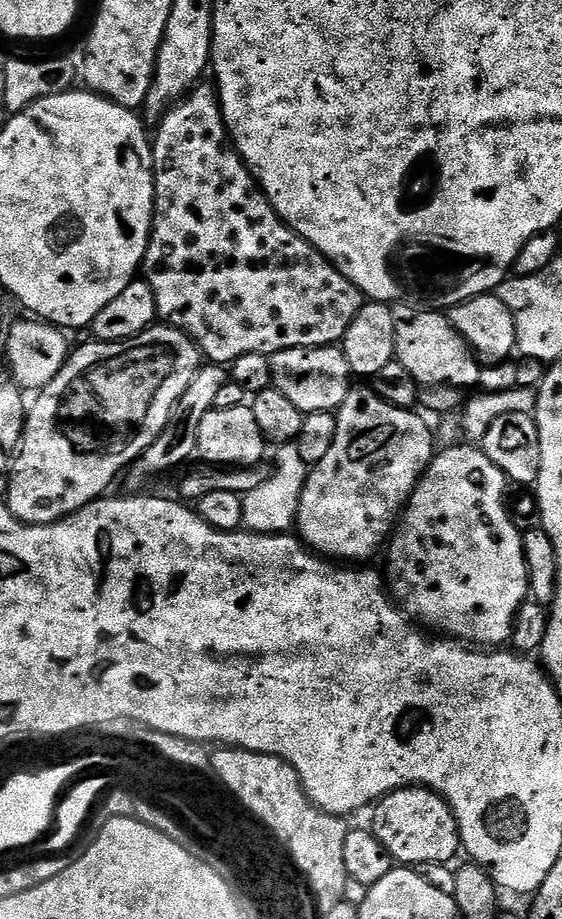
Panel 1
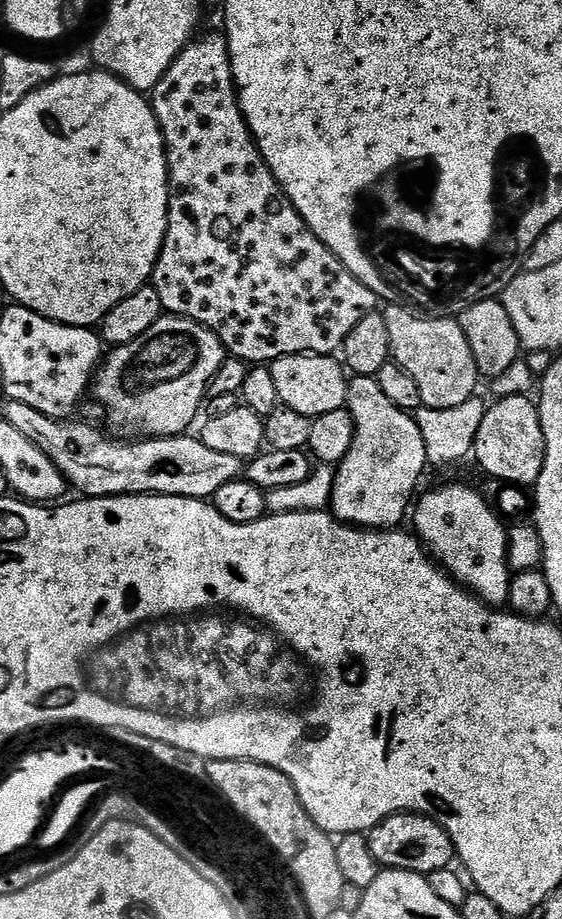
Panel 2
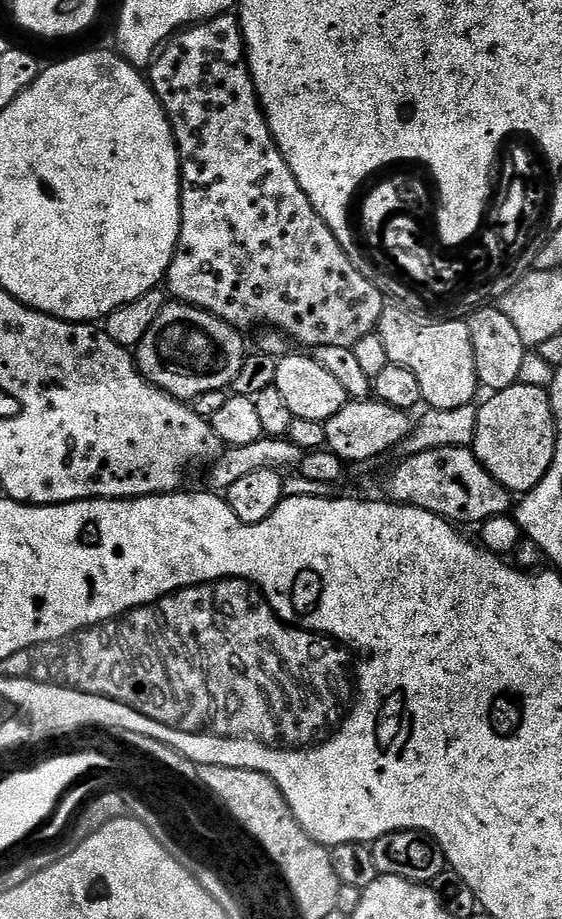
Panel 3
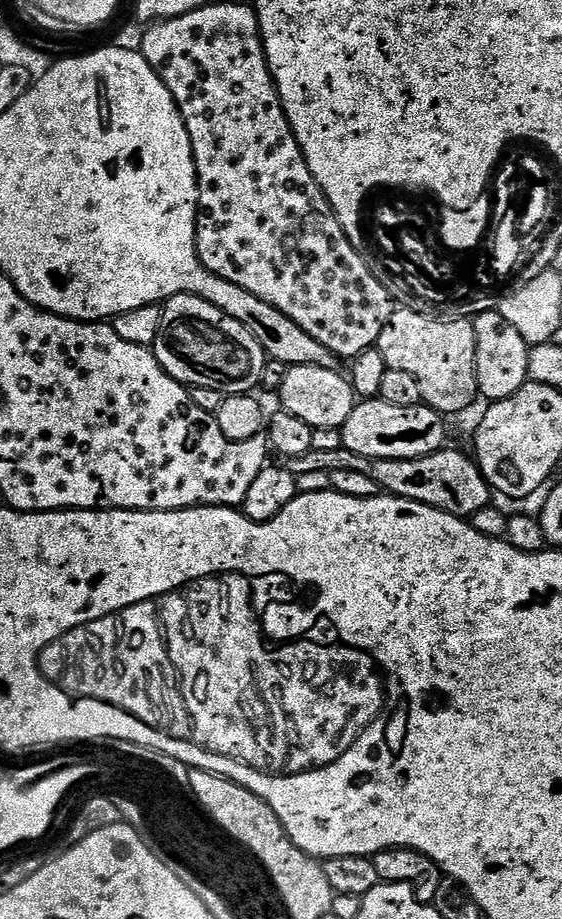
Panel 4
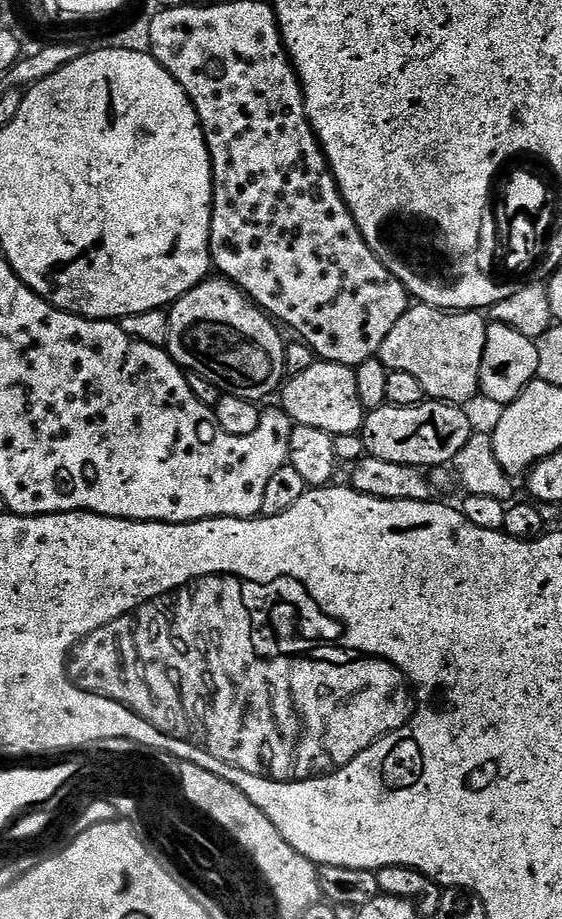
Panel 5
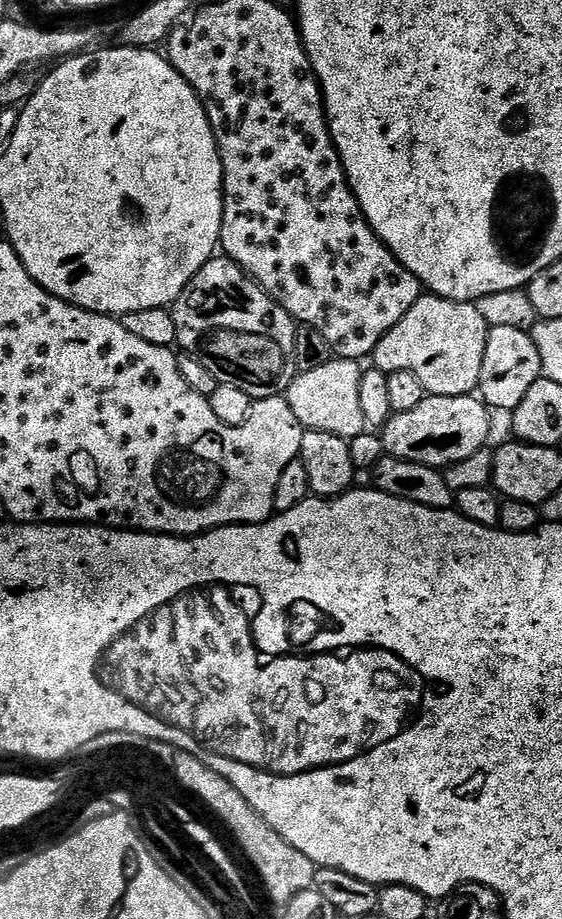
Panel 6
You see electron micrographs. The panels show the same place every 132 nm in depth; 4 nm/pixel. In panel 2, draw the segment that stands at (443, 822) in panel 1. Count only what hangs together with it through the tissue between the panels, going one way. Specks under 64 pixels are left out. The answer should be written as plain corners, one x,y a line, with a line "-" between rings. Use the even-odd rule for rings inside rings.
398,812
383,820
367,833
370,851
384,870
402,870
417,872
419,876
430,875
434,870
442,870
453,863
452,843
446,830
431,816
422,816
415,812

